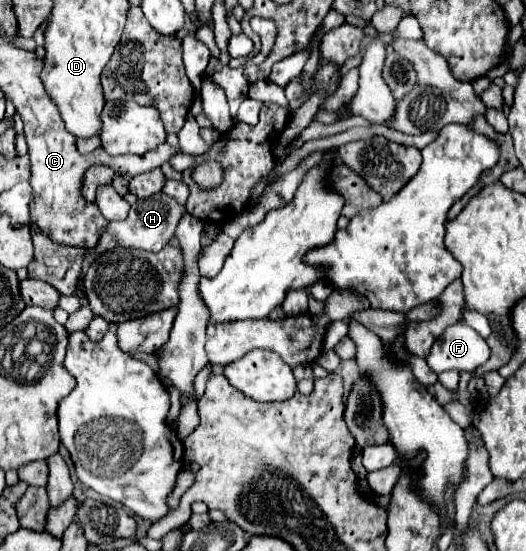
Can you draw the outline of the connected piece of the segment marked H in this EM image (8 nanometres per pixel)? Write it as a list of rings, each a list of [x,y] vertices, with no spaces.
[[[157,192],[151,198],[141,198],[131,206],[129,216],[125,220],[109,222],[109,228],[101,236],[97,250],[105,252],[105,250],[111,250],[111,248],[123,244],[123,246],[131,246],[131,248],[159,252],[165,244],[169,244],[175,238],[175,228],[181,222],[185,212],[187,212],[185,204],[179,204],[175,198],[167,198],[167,194],[163,194],[163,192]]]

